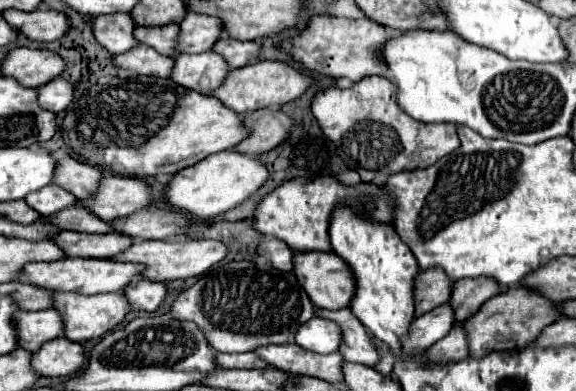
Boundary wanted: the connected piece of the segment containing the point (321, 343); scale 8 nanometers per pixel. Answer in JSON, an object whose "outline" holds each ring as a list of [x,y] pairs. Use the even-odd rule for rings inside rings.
{"outline":[[[313,317],[311,321],[303,323],[295,333],[295,343],[313,353],[337,353],[341,345],[343,333],[339,323],[323,317]]]}

